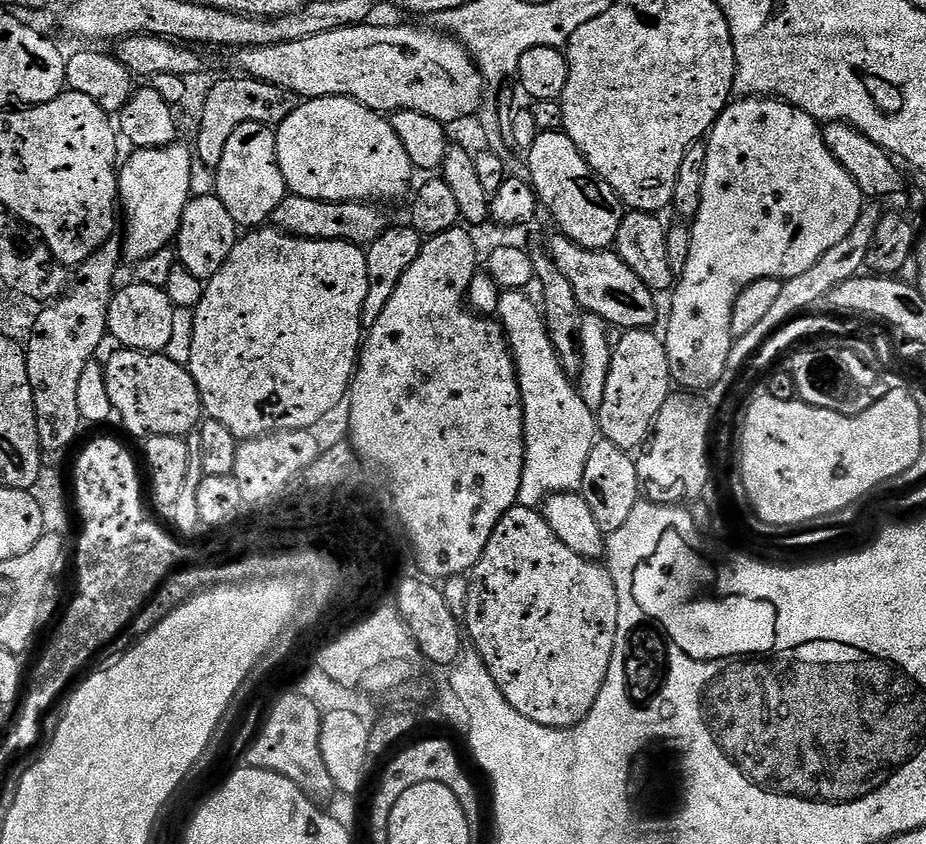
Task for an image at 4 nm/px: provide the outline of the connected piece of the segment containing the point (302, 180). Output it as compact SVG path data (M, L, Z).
M314 96L297 103L296 109L291 112L275 129L276 153L278 154L278 166L282 170L282 178L286 182L289 193L302 198L314 198L315 200L325 200L326 202L381 202L380 200L392 200L395 196L400 196L408 188L408 183L412 180L414 169L410 158L406 154L406 146L398 138L398 134L392 129L391 123L381 113L372 112L364 104L359 104L357 100L351 100L349 96Z

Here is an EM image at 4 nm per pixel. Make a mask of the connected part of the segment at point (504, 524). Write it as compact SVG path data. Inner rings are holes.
M514 507L498 522L494 534L490 534L490 542L486 542L486 550L482 554L482 558L471 570L468 582L468 605L464 611L463 619L468 620L466 636L469 641L472 639L471 647L480 653L498 686L498 690L502 690L506 702L510 702L510 706L514 706L514 710L518 710L518 714L530 718L530 722L538 722L542 726L551 728L569 728L582 722L582 718L586 718L586 714L590 714L594 702L598 702L598 694L606 682L606 674L610 670L610 658L614 654L614 642L618 634L616 584L603 563L587 560L574 554L574 550L570 550L570 546L566 546L566 542L562 542L562 538L558 538L558 534L554 534L554 530L550 530L550 526L537 509Z

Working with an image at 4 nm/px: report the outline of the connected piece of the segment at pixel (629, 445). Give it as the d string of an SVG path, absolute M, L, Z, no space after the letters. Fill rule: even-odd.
M646 328L621 331L620 341L616 340L612 349L605 398L598 409L598 432L603 439L625 450L633 450L641 443L640 448L649 439L662 404L674 391L666 346L654 333Z

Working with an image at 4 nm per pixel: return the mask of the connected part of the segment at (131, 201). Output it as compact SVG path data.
M183 142L165 148L137 148L118 168L118 204L122 209L122 252L129 261L144 260L165 251L175 241L184 207L193 199L192 166L194 152Z

